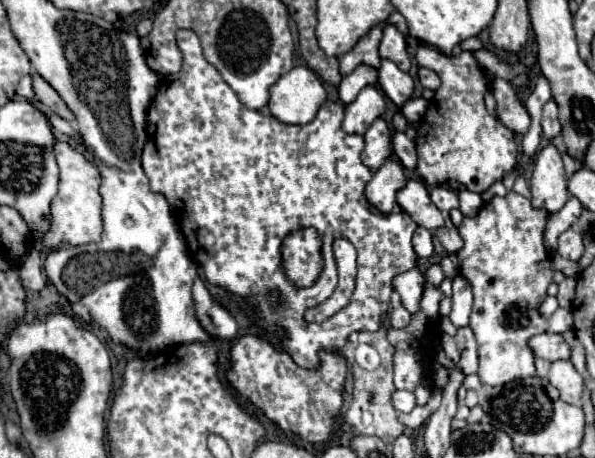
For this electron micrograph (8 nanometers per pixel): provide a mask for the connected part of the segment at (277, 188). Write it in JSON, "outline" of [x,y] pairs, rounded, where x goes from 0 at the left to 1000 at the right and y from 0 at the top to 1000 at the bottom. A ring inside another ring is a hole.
{"outline":[[[301,63],[297,98],[308,116],[308,142],[301,159],[274,168],[261,207],[257,234],[267,247],[267,260],[261,264],[261,286],[250,295],[237,338],[240,373],[254,395],[254,413],[274,421],[287,443],[294,478],[304,491],[314,526],[321,526],[328,500],[334,535],[351,557],[331,561],[331,574],[341,583],[348,614],[405,648],[418,648],[422,666],[432,670],[432,701],[442,714],[459,727],[466,727],[472,714],[482,718],[486,740],[472,745],[472,758],[492,779],[492,788],[506,801],[529,806],[536,797],[536,762],[566,766],[580,753],[590,723],[634,723],[644,710],[654,675],[654,644],[661,635],[657,609],[697,583],[701,557],[694,548],[691,517],[701,500],[701,487],[681,461],[647,469],[630,461],[624,448],[613,448],[607,434],[607,417],[613,417],[624,369],[617,369],[607,352],[607,330],[613,317],[610,295],[590,295],[573,282],[573,225],[546,221],[529,260],[516,273],[472,269],[459,251],[415,238],[402,221],[398,203],[375,177],[371,159],[341,124],[341,103],[328,68]],[[519,491],[526,491],[543,513],[543,552],[556,548],[553,535],[560,522],[583,517],[600,539],[603,592],[587,670],[573,675],[533,714],[503,714],[503,653],[489,653],[469,675],[455,675],[449,670],[449,631],[492,631],[492,618],[486,618],[472,592],[469,539],[472,522],[492,500]]]}

